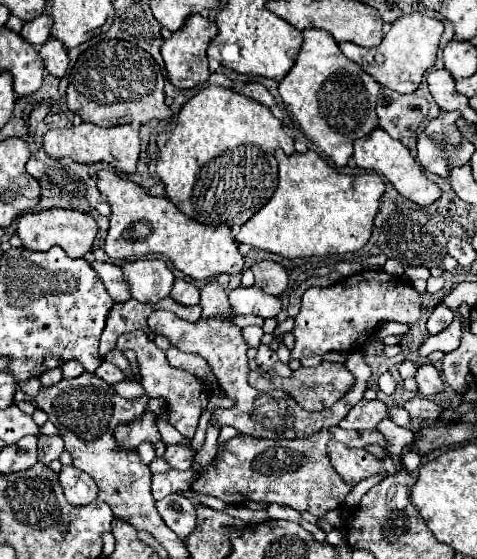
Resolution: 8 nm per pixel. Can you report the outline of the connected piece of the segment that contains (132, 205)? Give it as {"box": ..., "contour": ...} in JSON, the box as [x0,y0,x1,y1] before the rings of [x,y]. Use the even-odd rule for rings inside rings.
{"box":[97,170,243,280],"contour":[[[99,170],[97,188],[111,206],[111,226],[105,238],[109,258],[133,260],[147,254],[163,254],[191,280],[209,280],[219,274],[239,274],[243,270],[243,256],[237,250],[229,226],[211,228],[195,222],[183,216],[167,198],[153,198],[135,182],[123,180],[109,170]]]}

